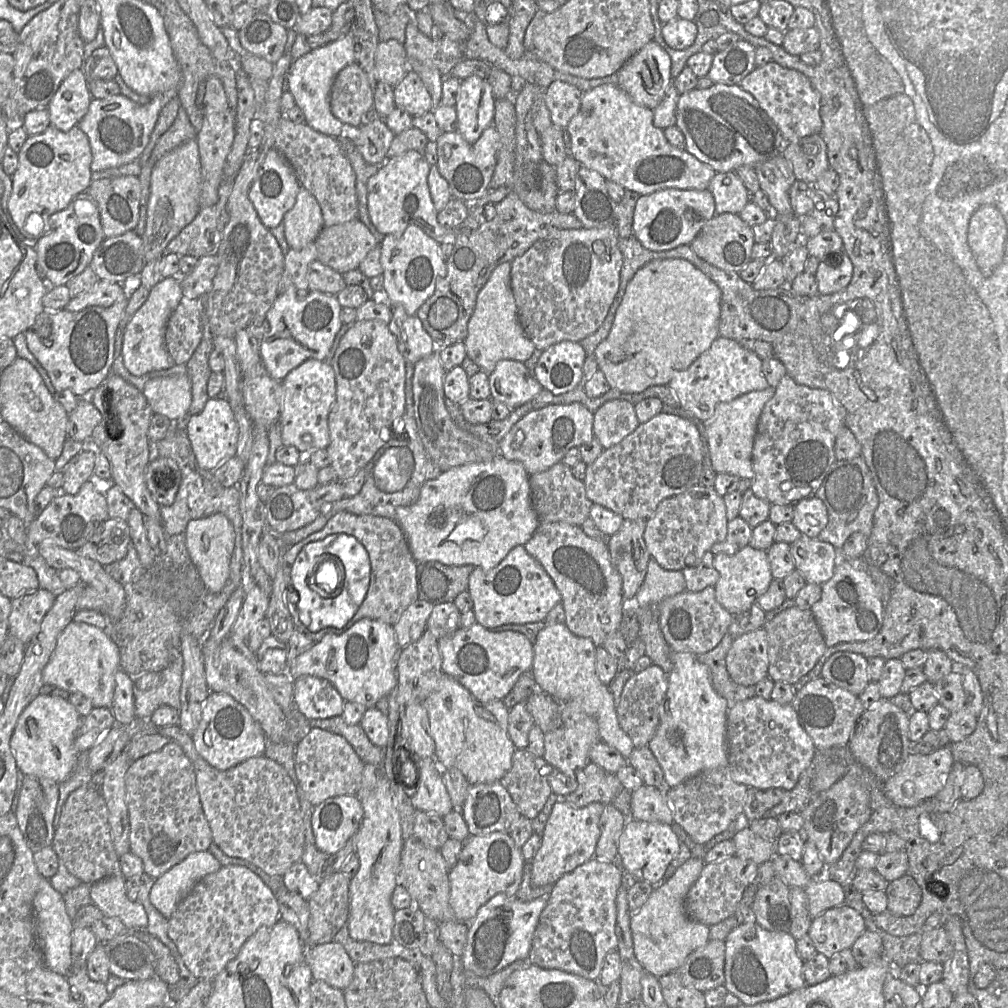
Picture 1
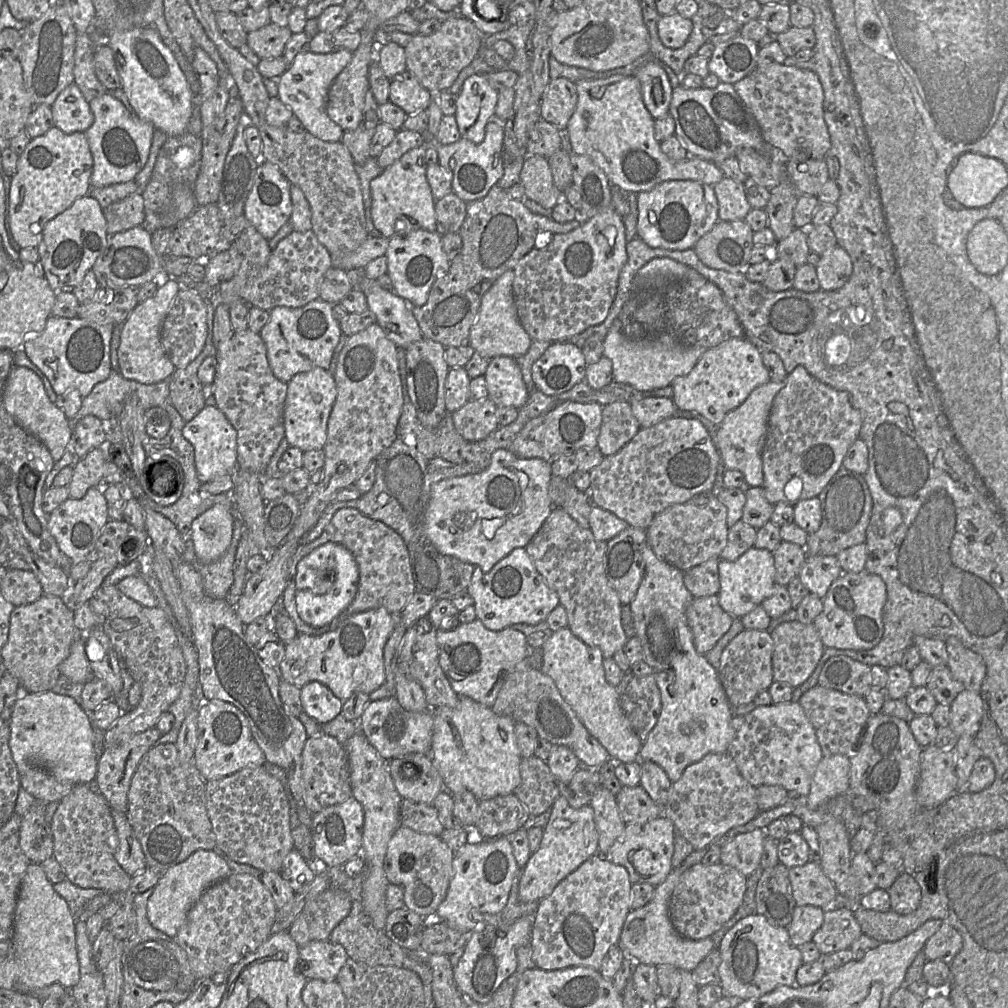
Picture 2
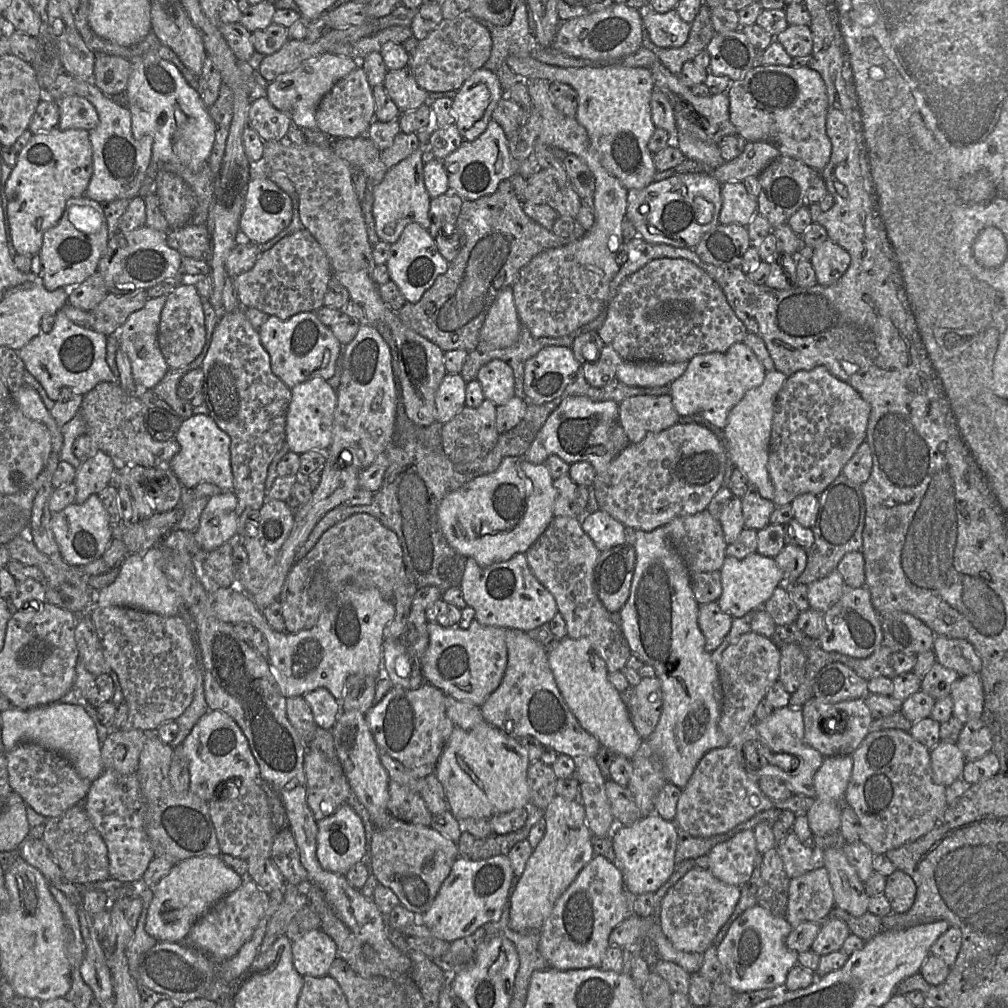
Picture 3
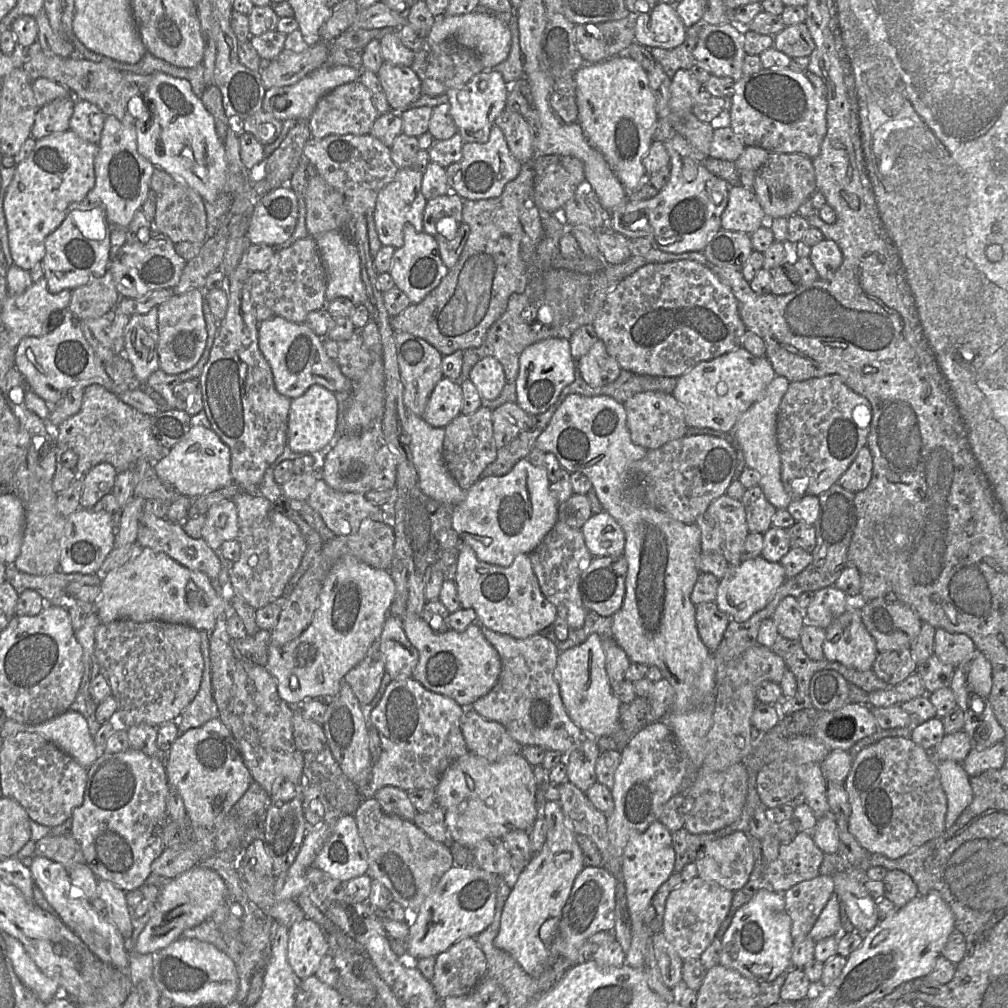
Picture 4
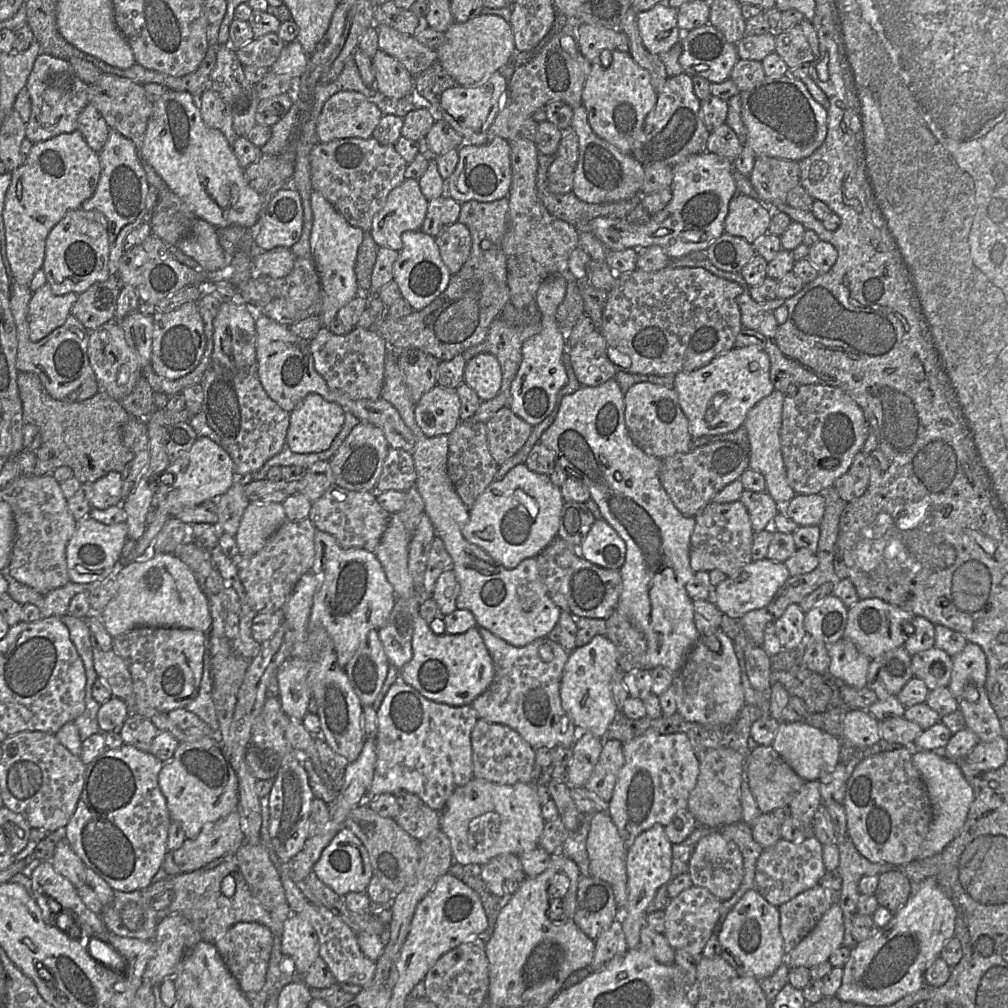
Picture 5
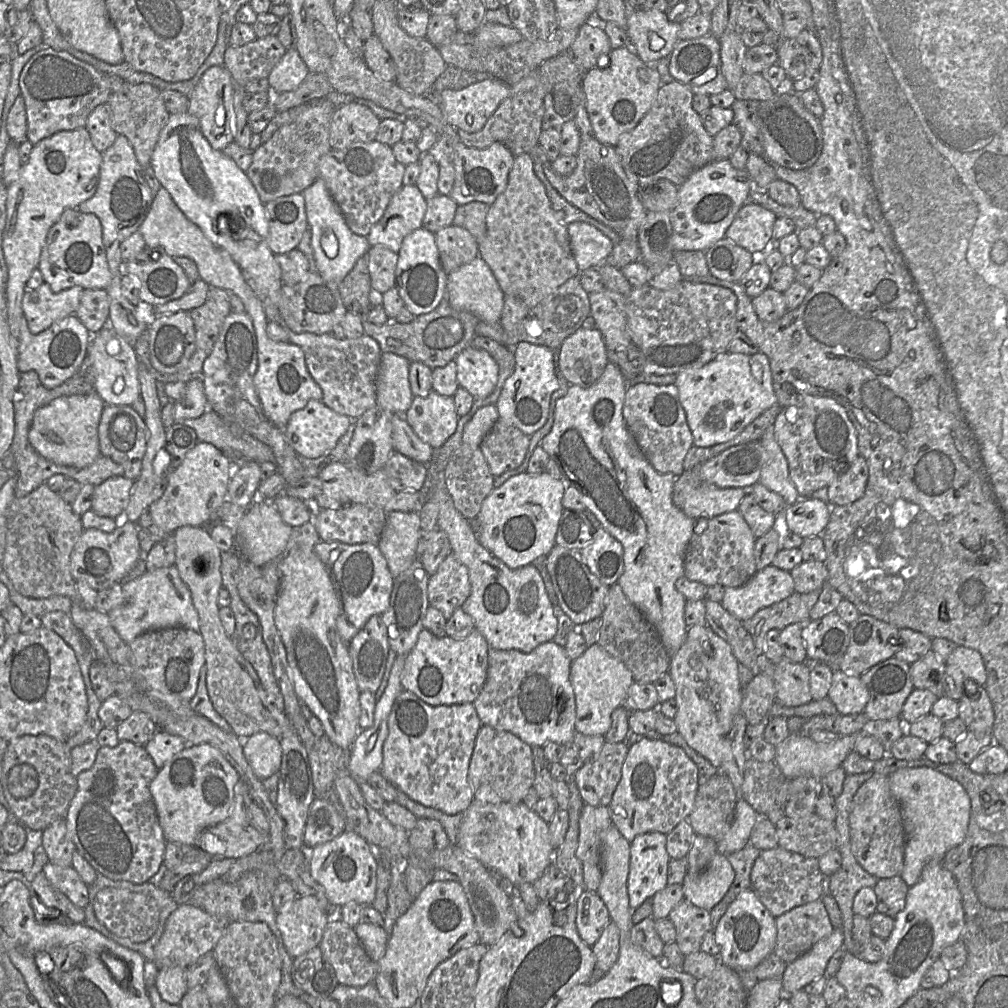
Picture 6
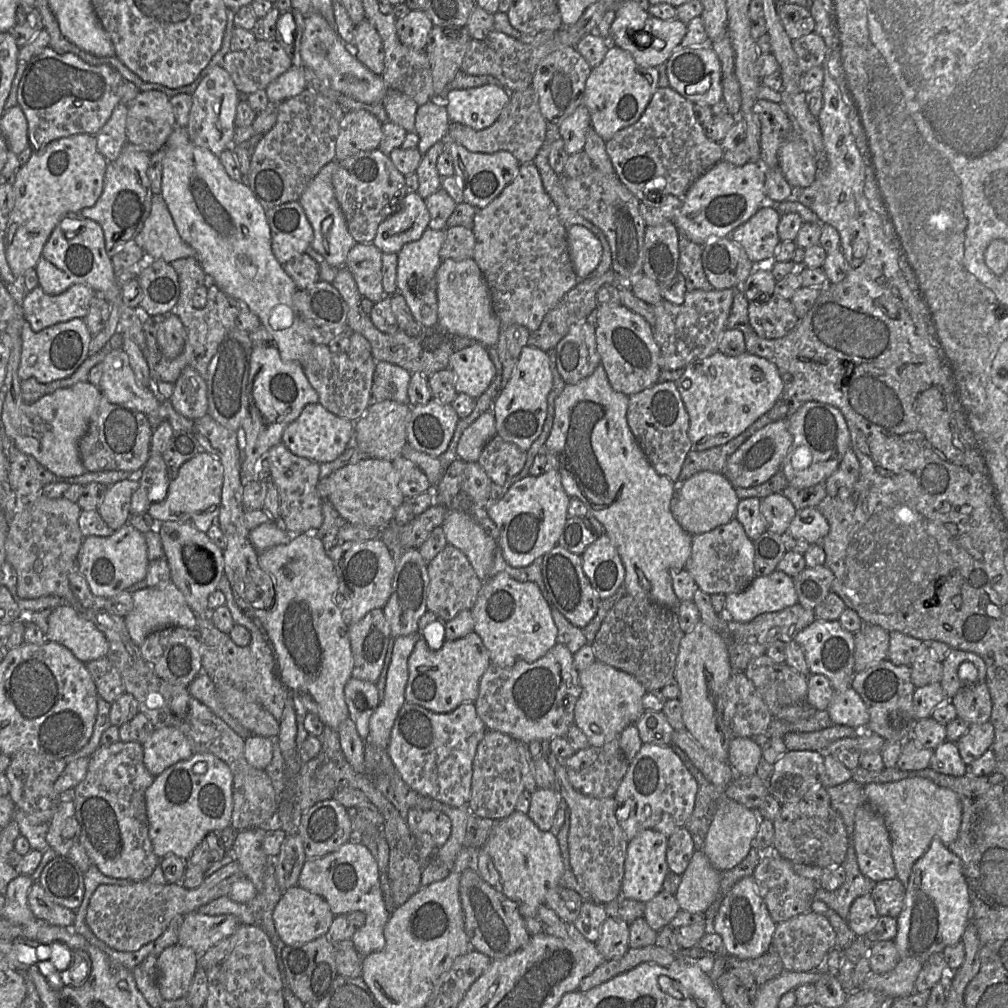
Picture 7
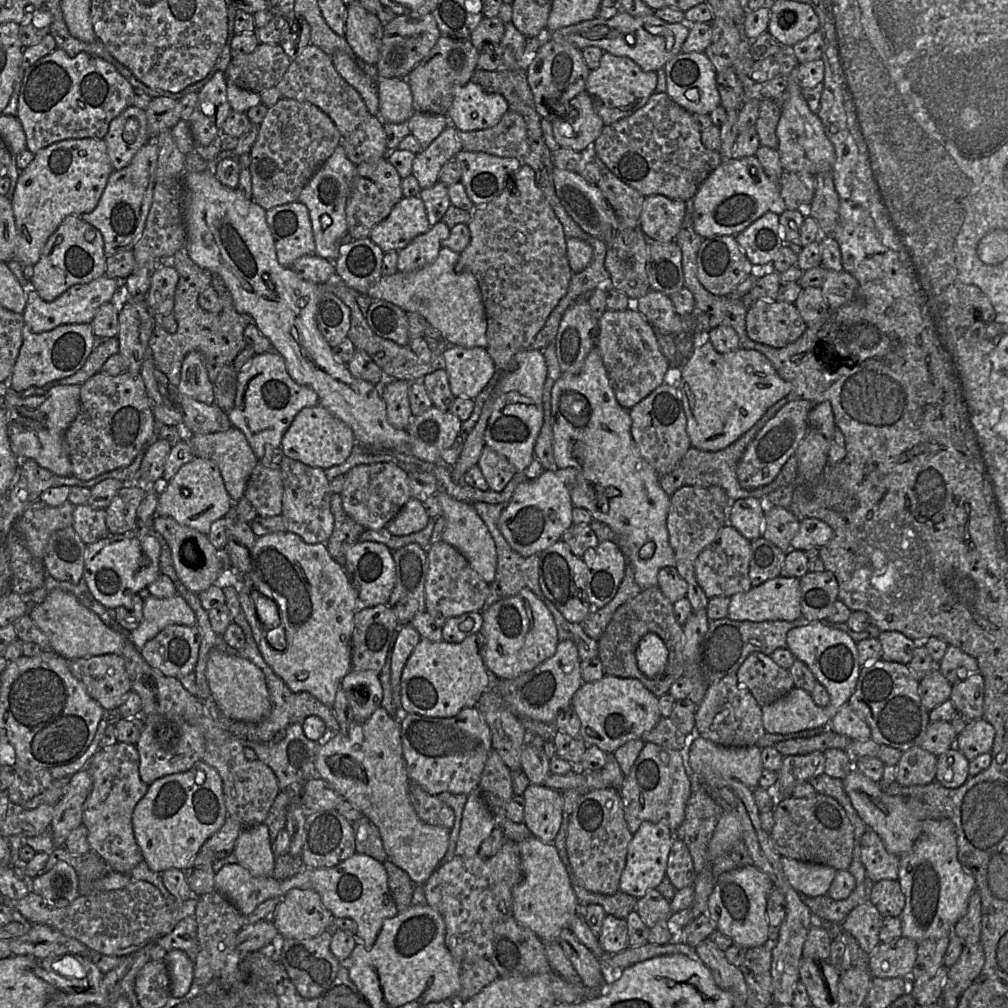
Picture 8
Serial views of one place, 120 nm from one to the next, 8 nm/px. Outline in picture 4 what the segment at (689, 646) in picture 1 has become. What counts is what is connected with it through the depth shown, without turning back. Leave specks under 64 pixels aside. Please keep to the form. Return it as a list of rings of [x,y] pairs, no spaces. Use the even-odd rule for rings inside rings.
[[[715,601],[702,602],[696,606],[696,626],[703,644],[712,653],[722,641],[730,617],[720,611]]]

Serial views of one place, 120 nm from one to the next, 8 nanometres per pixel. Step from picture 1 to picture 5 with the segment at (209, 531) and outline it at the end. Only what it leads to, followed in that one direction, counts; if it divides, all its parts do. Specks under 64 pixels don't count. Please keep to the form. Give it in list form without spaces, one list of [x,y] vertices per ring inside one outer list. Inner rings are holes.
[[[236,478],[232,486],[215,502],[218,509],[215,526],[220,535],[226,533],[235,537],[243,512],[250,503],[245,493],[245,479]]]

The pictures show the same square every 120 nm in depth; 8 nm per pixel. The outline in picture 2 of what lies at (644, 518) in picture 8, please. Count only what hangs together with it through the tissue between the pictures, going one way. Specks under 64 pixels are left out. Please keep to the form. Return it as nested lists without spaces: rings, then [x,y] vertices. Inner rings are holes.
[[[561,402],[550,411],[529,420],[517,434],[509,450],[521,458],[540,458],[551,462],[557,456],[575,454],[581,448],[596,448],[602,422],[602,407],[598,403]],[[647,544],[643,550],[645,574],[636,596],[630,603],[636,637],[643,649],[643,661],[652,669],[661,693],[661,713],[640,749],[639,761],[652,761],[659,765],[672,783],[678,781],[684,770],[709,753],[728,753],[736,732],[736,717],[729,704],[716,669],[705,656],[697,653],[693,634],[688,626],[686,610],[693,596],[684,585],[684,572],[660,560]]]

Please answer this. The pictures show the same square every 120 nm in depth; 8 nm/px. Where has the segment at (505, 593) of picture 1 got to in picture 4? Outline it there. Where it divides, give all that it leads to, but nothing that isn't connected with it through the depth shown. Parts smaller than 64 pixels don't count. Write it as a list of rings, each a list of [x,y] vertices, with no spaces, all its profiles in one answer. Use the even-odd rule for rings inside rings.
[[[460,542],[453,581],[461,607],[473,608],[477,623],[516,639],[526,639],[551,626],[557,618],[556,607],[542,593],[529,555],[519,554],[508,567],[480,561],[471,546]]]

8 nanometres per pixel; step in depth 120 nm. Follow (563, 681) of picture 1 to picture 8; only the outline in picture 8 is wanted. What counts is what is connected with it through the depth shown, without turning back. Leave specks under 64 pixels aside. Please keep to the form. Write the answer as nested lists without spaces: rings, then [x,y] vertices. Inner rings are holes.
[[[604,675],[600,680],[582,683],[574,694],[571,705],[580,719],[581,738],[587,746],[596,746],[606,753],[613,753],[656,726],[662,717],[658,699],[635,678]]]

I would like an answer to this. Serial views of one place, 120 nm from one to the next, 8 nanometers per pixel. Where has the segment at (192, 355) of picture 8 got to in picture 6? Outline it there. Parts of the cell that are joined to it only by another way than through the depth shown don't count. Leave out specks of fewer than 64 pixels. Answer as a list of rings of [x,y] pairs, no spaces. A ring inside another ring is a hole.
[[[196,378],[187,382],[183,396],[173,402],[175,423],[182,423],[184,419],[200,417],[208,409],[202,379]]]

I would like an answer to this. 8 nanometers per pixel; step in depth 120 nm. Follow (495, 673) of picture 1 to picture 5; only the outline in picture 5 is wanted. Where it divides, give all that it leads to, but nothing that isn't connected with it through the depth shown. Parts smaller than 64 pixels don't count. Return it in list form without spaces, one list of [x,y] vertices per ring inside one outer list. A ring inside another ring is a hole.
[[[393,513],[375,552],[396,598],[408,599],[419,595],[408,569],[411,538],[412,535],[406,531],[399,513]],[[418,609],[414,618],[412,650],[413,657],[400,670],[399,680],[416,689],[428,700],[454,707],[471,705],[493,681],[493,660],[478,627],[470,628],[463,634],[436,635]]]

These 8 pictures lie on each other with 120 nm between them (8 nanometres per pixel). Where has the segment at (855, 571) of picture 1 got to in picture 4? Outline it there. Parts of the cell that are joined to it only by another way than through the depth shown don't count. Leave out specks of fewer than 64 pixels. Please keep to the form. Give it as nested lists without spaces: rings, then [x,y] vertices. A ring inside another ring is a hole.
[[[852,604],[826,629],[824,658],[847,667],[869,671],[878,655],[875,641],[861,617],[860,604]]]

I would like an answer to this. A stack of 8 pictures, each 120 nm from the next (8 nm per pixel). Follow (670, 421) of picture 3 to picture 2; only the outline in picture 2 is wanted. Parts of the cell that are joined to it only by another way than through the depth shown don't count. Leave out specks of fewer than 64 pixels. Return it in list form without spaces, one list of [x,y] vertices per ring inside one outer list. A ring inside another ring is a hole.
[[[643,398],[629,403],[640,428],[647,428],[672,417],[678,409],[671,398]]]

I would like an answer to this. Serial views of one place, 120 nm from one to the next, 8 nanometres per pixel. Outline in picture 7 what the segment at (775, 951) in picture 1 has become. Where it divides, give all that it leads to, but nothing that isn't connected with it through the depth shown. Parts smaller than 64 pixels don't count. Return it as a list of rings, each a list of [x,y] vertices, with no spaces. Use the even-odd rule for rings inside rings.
[[[752,875],[739,880],[727,893],[714,919],[712,930],[722,937],[726,954],[752,959],[763,955],[771,947],[776,925]]]

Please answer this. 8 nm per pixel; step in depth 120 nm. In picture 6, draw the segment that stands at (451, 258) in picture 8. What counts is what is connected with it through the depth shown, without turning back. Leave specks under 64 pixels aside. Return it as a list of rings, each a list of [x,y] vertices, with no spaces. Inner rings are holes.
[[[479,255],[471,262],[447,274],[446,298],[451,307],[472,314],[479,321],[500,322],[504,308],[504,296],[492,270]]]

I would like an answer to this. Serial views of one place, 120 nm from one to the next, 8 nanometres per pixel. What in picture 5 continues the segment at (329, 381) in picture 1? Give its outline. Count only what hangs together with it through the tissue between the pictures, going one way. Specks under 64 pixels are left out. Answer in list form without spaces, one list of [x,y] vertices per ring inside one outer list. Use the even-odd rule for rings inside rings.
[[[316,393],[308,394],[290,412],[286,445],[293,453],[317,453],[328,449],[341,430],[345,411]]]

